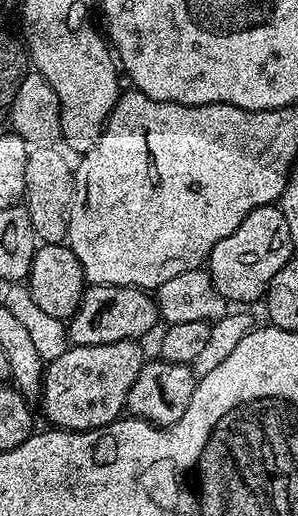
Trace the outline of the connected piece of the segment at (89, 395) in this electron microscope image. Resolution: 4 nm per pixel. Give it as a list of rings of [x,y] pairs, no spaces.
[[[134,340],[109,342],[97,346],[81,344],[68,347],[67,352],[61,354],[56,360],[50,361],[43,370],[43,391],[41,393],[43,416],[51,423],[48,425],[68,432],[88,432],[94,428],[106,428],[114,420],[120,419],[127,406],[129,390],[145,363],[145,355],[143,356],[139,347],[140,345]]]

